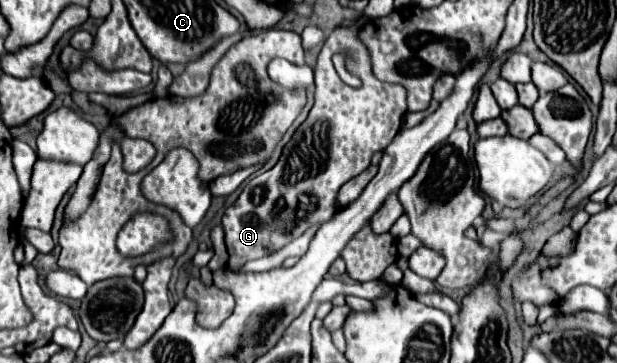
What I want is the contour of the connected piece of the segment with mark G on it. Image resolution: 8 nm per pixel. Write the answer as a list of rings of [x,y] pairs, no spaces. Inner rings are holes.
[[[362,22],[354,28],[336,28],[326,38],[314,70],[316,90],[308,118],[284,146],[276,166],[252,178],[238,200],[226,208],[222,226],[226,234],[224,242],[232,260],[230,270],[284,248],[310,226],[332,220],[338,212],[338,190],[350,178],[362,174],[370,166],[374,150],[384,150],[400,130],[402,116],[406,114],[406,90],[400,84],[380,84],[380,80],[374,80],[370,68],[364,68],[364,86],[350,88],[340,80],[332,66],[334,52],[342,52],[346,46],[360,46],[358,62],[370,62],[368,52],[358,38],[360,28]],[[306,170],[310,170],[310,174],[302,176]]]

